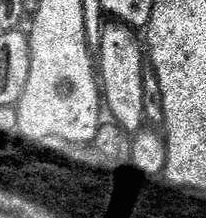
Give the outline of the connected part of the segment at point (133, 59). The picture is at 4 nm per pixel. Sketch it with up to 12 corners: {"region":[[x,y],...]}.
{"region":[[106,23],[95,49],[103,108],[136,134],[146,127],[138,33]]}

